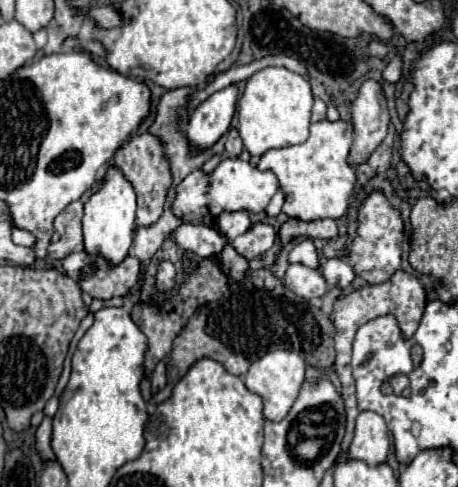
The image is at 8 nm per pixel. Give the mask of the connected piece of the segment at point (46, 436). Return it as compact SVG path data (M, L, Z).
M43 418L43 422L39 424L37 432L35 432L35 448L41 456L41 462L53 462L55 454L51 450L51 418Z

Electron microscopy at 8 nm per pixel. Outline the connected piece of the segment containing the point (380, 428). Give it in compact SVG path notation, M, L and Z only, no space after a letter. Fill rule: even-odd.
M361 412L355 422L355 436L347 460L361 460L369 466L385 462L391 448L391 434L385 420L375 412Z

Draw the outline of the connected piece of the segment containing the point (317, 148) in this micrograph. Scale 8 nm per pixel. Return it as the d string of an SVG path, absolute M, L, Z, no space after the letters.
M321 120L311 124L311 136L307 142L287 146L279 150L267 150L259 162L259 170L271 170L285 194L283 212L297 220L319 220L319 218L341 218L347 212L347 202L353 194L357 176L355 168L347 164L347 154L353 142L353 126L349 122Z

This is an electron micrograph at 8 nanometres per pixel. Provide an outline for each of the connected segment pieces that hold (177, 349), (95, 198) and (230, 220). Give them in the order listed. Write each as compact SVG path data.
M233 284L233 288L229 288L219 300L199 308L175 340L167 362L169 386L175 386L201 358L211 358L223 364L229 374L241 376L255 358L271 350L291 350L303 356L307 364L327 368L335 362L333 336L335 326L329 316L305 300L275 296L265 288L249 284Z
M107 164L101 188L89 196L85 202L83 214L83 236L85 236L85 250L89 254L103 254L109 262L121 262L131 248L133 242L133 228L135 228L135 190L131 182L123 176L123 172Z
M235 212L235 214L221 214L219 216L219 230L229 238L237 238L249 230L249 214L247 212Z

